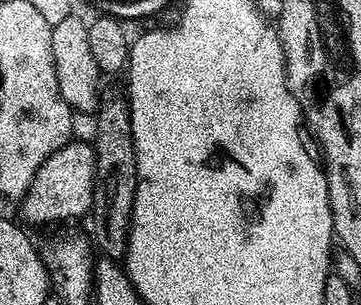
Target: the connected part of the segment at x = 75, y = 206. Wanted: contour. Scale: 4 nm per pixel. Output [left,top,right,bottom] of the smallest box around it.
[19,141,97,227]

